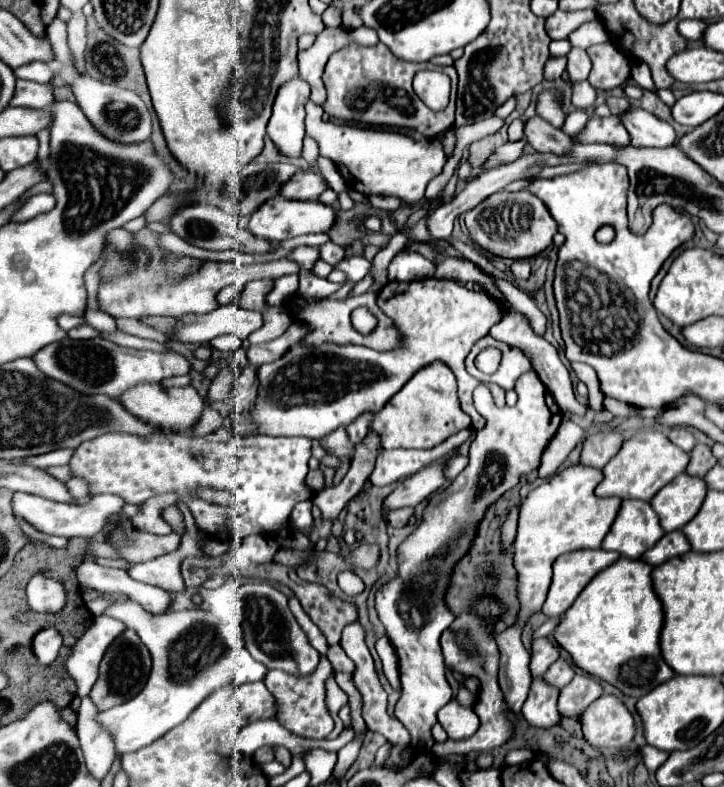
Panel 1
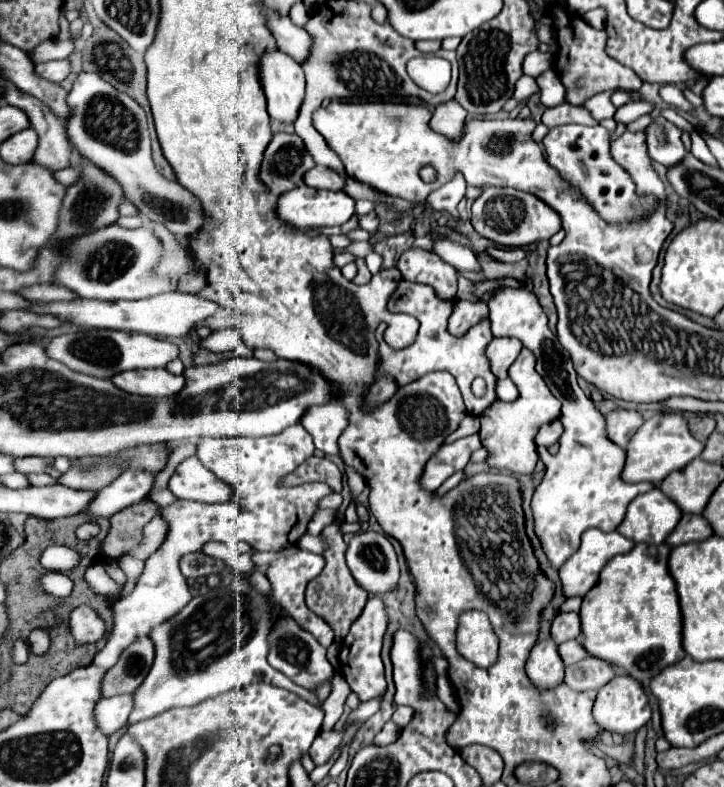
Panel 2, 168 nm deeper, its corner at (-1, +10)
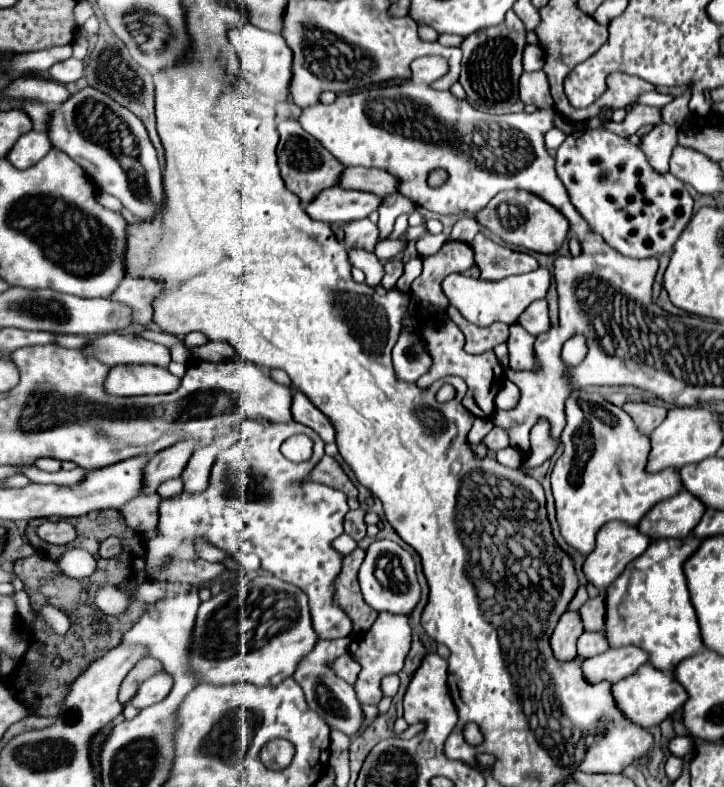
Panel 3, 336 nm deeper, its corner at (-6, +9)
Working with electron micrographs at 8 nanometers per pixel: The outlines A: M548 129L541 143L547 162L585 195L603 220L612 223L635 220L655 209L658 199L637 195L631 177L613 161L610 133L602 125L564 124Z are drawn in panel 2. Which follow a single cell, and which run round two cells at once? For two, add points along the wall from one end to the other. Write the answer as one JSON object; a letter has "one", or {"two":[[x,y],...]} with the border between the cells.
{"A":"one"}

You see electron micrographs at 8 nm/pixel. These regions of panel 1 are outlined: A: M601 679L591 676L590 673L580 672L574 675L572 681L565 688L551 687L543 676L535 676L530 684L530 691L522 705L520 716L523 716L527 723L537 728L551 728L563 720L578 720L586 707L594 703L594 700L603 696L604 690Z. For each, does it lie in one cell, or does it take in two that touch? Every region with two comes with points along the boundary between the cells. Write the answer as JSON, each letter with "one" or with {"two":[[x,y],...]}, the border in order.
{"A":{"two":[[560,689],[556,706],[564,719]]}}

